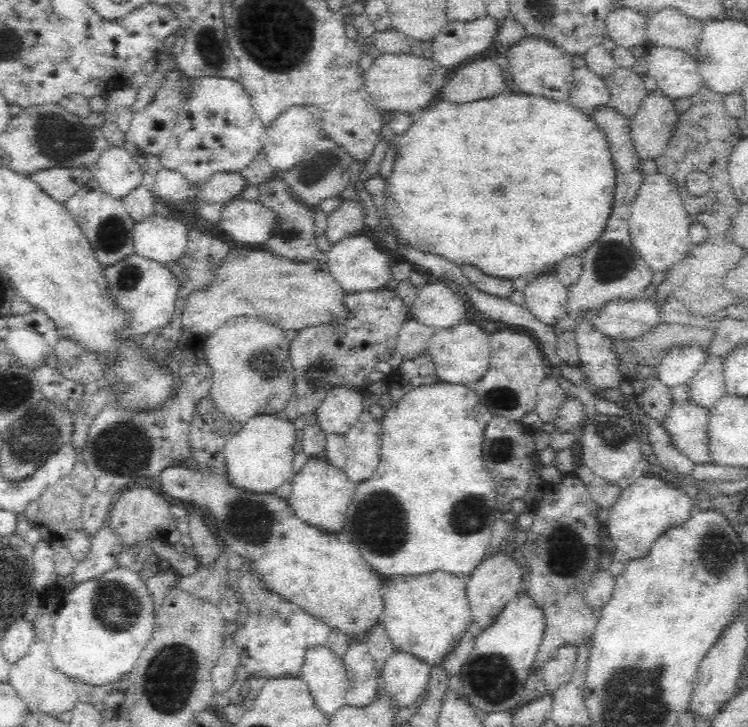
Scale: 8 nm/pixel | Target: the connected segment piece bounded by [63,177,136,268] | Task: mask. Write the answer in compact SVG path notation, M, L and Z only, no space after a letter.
M91 177L88 184L84 184L65 198L63 203L84 235L84 239L90 245L94 261L96 261L96 265L100 265L100 268L110 266L114 262L135 254L136 221L126 210L122 197L108 194Z

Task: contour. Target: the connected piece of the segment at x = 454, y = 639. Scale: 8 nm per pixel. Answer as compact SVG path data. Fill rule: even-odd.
M436 571L419 577L396 577L384 581L382 625L397 651L406 652L430 666L439 666L451 654L473 622L463 576Z

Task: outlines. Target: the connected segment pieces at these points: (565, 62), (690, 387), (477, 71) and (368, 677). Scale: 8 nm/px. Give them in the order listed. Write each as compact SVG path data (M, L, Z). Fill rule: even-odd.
M525 37L520 45L508 49L504 55L509 61L509 73L522 93L540 95L556 102L567 102L572 73L572 57L564 50L541 41Z
M714 356L706 358L702 366L684 384L684 394L692 405L710 407L716 399L724 395L721 375L721 359Z
M477 58L448 77L441 90L442 98L452 102L470 102L493 97L506 90L506 71L495 58Z
M364 642L350 643L342 661L348 681L346 703L356 708L368 708L378 699L378 685L367 645Z

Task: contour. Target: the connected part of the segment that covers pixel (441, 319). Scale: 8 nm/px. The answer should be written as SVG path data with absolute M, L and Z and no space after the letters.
M430 281L417 291L414 320L434 330L448 329L463 322L465 304L448 286Z

